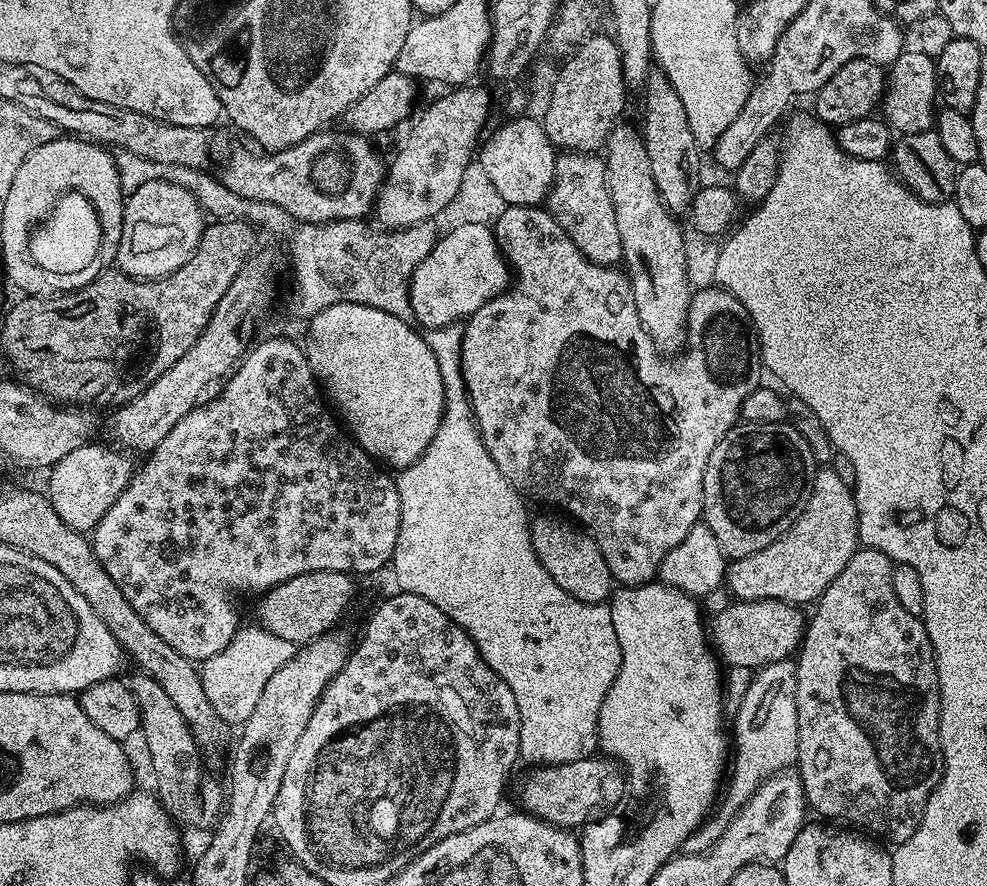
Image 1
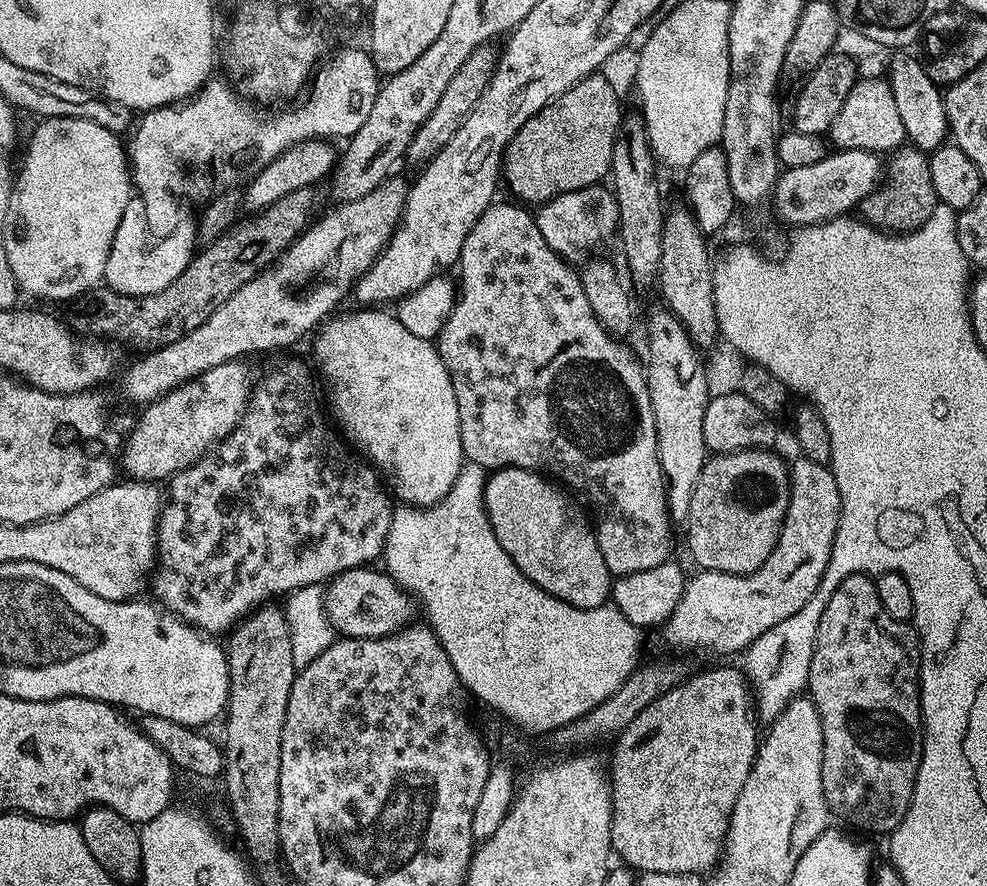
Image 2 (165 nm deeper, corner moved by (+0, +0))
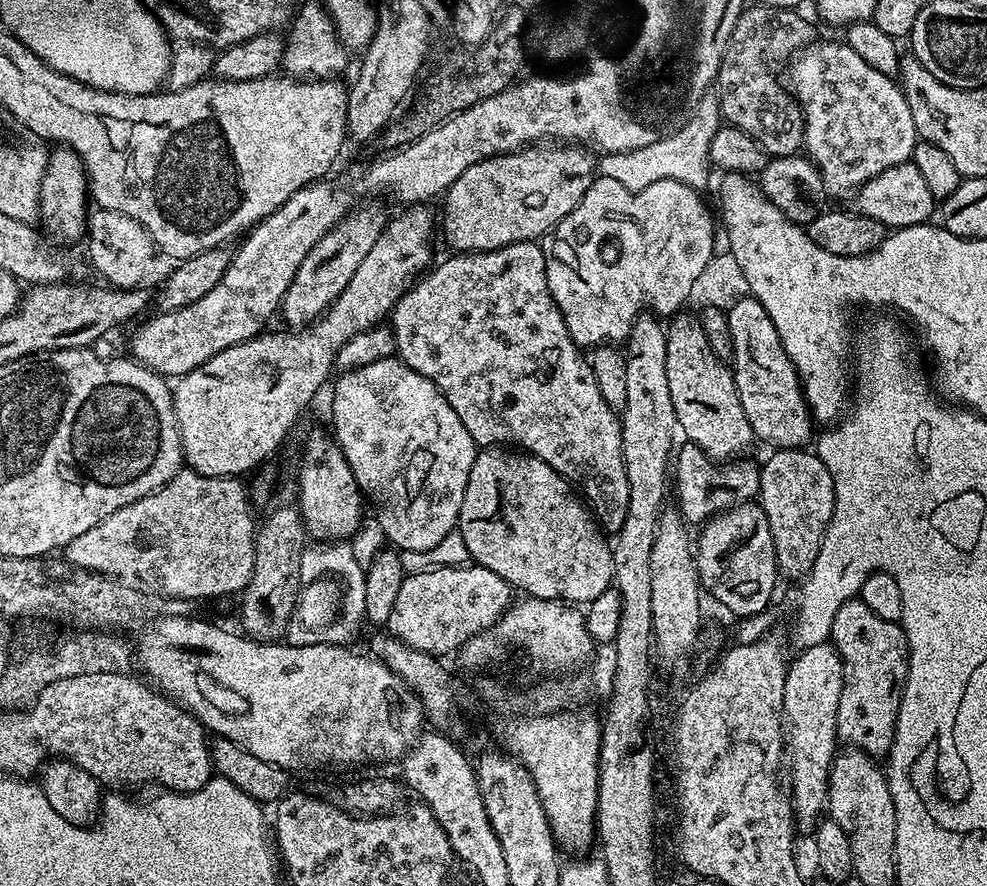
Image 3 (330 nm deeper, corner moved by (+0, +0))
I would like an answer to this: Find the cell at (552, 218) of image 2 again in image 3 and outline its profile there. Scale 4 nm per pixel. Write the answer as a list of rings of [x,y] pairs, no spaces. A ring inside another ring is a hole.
[[[597,175],[593,179],[592,185],[586,190],[582,202],[578,202],[578,206],[574,206],[574,210],[570,210],[570,214],[566,214],[566,218],[562,218],[562,222],[558,222],[555,228],[548,233],[542,244],[546,262],[546,282],[554,302],[566,322],[566,330],[570,330],[570,338],[575,342],[577,348],[591,350],[601,346],[619,345],[621,342],[627,341],[634,322],[645,310],[651,309],[660,318],[671,318],[683,309],[680,307],[684,303],[689,303],[694,282],[713,258],[714,249],[712,247],[716,244],[716,228],[712,225],[712,216],[708,213],[708,208],[704,205],[700,194],[697,189],[677,180],[659,180],[646,186],[646,190],[631,192],[622,182],[614,182],[614,178]]]

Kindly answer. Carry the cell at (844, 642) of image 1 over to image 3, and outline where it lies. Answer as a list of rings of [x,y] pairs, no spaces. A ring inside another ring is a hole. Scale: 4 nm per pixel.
[[[850,598],[834,614],[830,643],[844,667],[842,698],[838,698],[836,711],[837,741],[873,758],[887,757],[894,742],[900,699],[908,677],[908,639],[904,629],[897,622],[878,618],[859,598]]]

